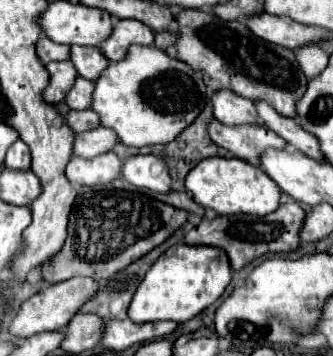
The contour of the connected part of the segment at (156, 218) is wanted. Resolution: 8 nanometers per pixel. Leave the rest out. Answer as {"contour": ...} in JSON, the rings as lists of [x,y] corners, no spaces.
{"contour":[[[90,189],[78,195],[70,213],[66,243],[50,261],[44,263],[44,279],[48,283],[78,275],[108,279],[154,247],[162,245],[168,235],[184,227],[186,221],[186,211],[178,211],[176,207],[154,199],[152,195],[120,189]]]}

